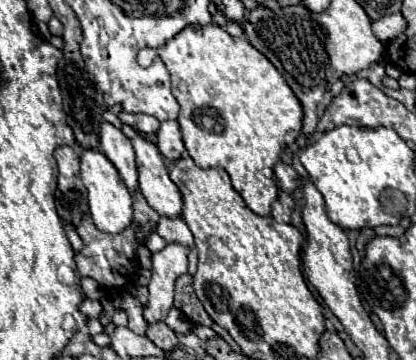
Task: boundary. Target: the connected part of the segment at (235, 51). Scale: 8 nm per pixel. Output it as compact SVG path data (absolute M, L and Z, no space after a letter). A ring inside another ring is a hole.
M188 25L164 47L142 49L138 53L138 65L148 67L154 57L160 55L172 77L172 93L180 103L178 123L182 129L184 145L194 163L202 169L222 167L232 179L232 187L242 195L244 203L256 215L270 215L272 203L278 199L278 181L274 177L274 165L280 161L282 151L296 141L302 129L302 103L288 87L282 73L254 49L248 39L232 37L218 25L198 27Z

